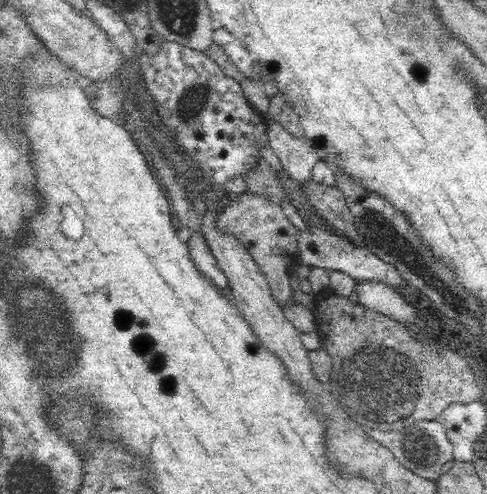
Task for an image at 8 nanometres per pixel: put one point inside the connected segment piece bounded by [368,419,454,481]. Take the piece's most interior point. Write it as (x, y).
(423, 446)

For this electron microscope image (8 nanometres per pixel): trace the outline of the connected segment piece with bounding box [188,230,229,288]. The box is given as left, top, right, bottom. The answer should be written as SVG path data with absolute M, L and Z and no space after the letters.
M201 230L191 231L190 240L188 240L188 248L190 248L190 256L196 264L196 268L212 280L213 284L224 288L228 286L229 280L226 273L218 267L218 261L206 241L206 237L202 235Z

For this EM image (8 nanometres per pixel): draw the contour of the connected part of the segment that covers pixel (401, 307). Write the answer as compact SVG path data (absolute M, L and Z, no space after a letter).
M366 279L356 281L353 288L362 306L394 318L398 323L414 330L418 326L414 308L390 285L382 281Z

